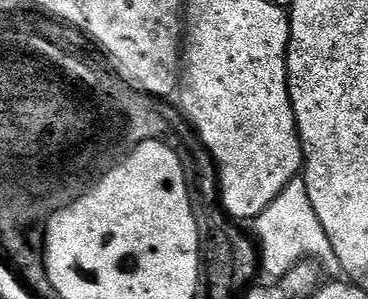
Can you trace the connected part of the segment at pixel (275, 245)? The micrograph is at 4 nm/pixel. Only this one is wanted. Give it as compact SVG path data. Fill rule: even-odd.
M305 178L293 179L280 193L280 197L276 197L276 201L272 201L272 205L268 205L268 209L258 215L256 226L260 267L263 272L267 271L271 275L271 280L282 279L297 263L303 261L313 261L327 272L339 270L332 241L328 241L328 233L324 233L324 225L320 225L320 217L316 217L316 209L312 209L312 201L308 201Z

